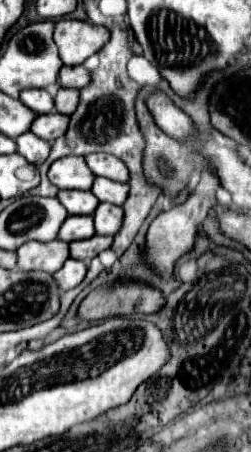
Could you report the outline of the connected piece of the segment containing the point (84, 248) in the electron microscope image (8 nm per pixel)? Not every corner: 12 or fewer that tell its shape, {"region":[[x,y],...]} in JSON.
{"region":[[113,236],[75,240],[69,244],[75,260],[87,262],[109,248]]}

